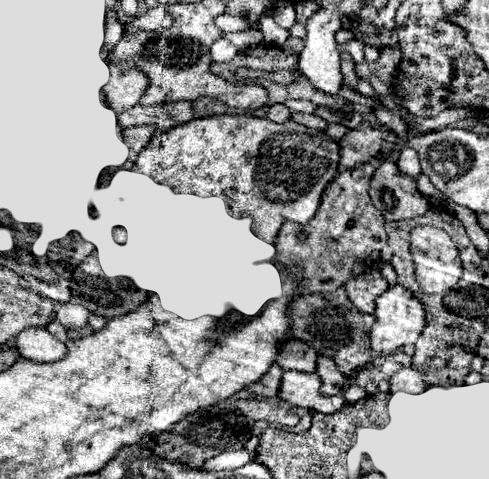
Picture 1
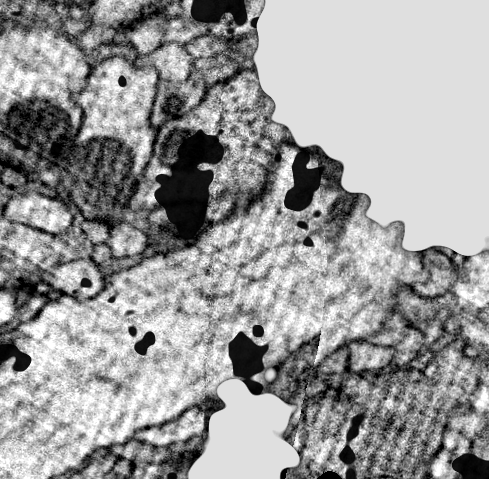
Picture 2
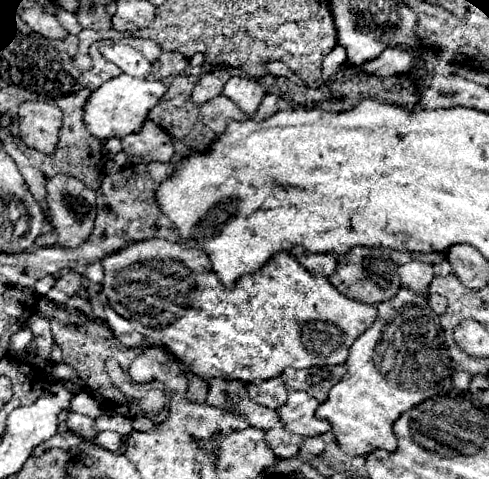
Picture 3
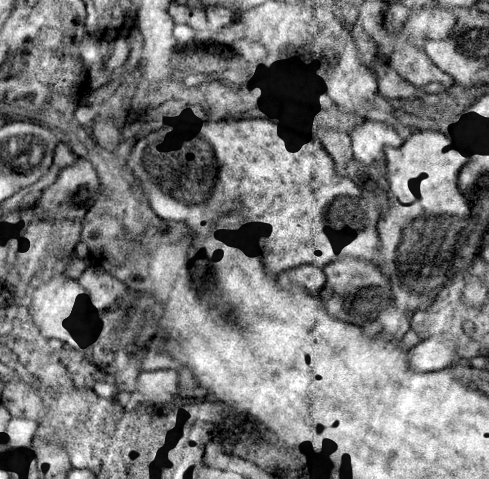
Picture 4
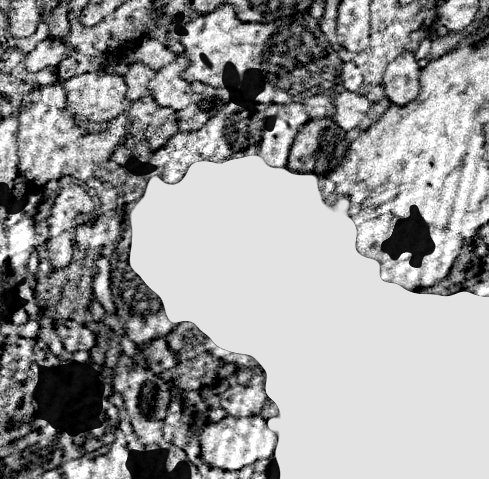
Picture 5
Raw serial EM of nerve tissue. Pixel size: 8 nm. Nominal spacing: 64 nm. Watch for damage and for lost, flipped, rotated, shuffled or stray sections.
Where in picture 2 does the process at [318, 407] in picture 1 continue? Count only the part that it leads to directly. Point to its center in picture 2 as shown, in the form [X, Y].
[363, 357]

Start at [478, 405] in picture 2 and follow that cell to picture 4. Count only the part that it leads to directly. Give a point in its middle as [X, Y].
[20, 434]

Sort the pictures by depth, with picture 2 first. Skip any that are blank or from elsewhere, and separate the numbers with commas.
2, 5, 3, 4, 1

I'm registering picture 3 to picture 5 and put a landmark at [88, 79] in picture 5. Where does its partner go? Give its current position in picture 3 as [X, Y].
[240, 478]

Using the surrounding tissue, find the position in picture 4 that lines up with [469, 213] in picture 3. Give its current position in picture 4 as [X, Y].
[410, 397]

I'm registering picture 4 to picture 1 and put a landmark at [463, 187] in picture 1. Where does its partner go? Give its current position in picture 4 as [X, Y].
[8, 179]

